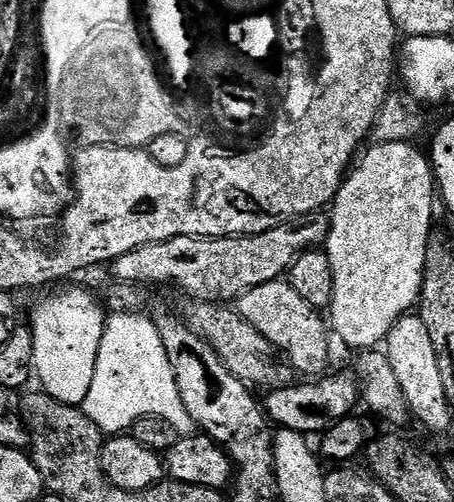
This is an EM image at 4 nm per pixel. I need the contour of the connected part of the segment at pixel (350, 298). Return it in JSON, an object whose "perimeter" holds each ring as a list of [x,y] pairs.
{"perimeter":[[[406,142],[369,146],[363,152],[364,160],[362,155],[330,204],[326,244],[334,273],[330,327],[335,338],[337,335],[360,353],[379,348],[392,326],[420,301],[428,241],[434,235],[434,176],[429,156],[412,146],[416,145]]]}

